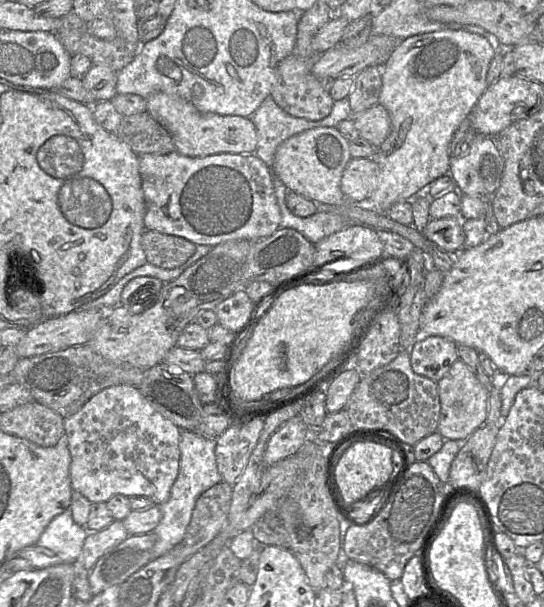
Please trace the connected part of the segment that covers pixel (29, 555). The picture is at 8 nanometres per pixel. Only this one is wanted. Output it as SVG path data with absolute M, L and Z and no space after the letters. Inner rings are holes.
M70 507L56 516L47 525L38 541L17 552L16 557L24 558L33 568L43 569L58 564L77 563L88 535L86 527L80 526L73 520Z

